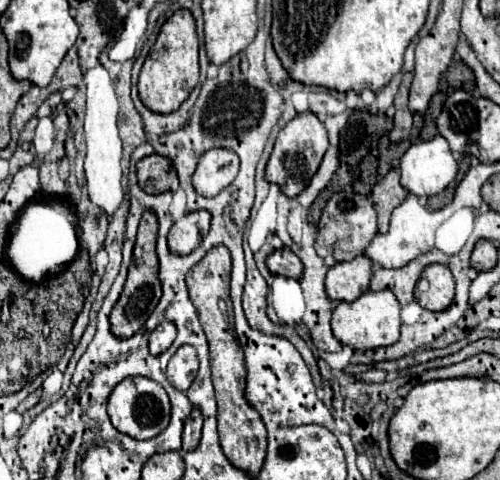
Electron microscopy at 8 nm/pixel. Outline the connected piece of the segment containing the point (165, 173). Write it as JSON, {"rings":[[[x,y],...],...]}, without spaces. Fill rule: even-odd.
{"rings":[[[148,155],[136,165],[138,185],[146,193],[164,193],[178,189],[178,177],[172,163],[162,155]]]}

